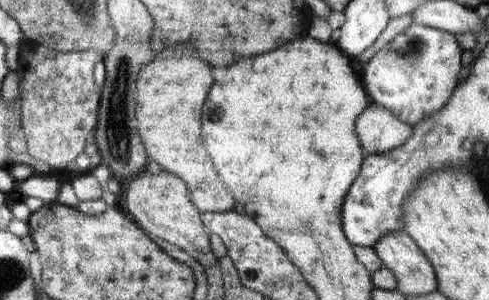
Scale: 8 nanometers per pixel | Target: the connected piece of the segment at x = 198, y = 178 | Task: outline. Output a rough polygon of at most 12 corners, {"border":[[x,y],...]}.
{"border":[[189,44],[142,65],[137,131],[201,212],[233,210],[200,137],[212,65]]}

